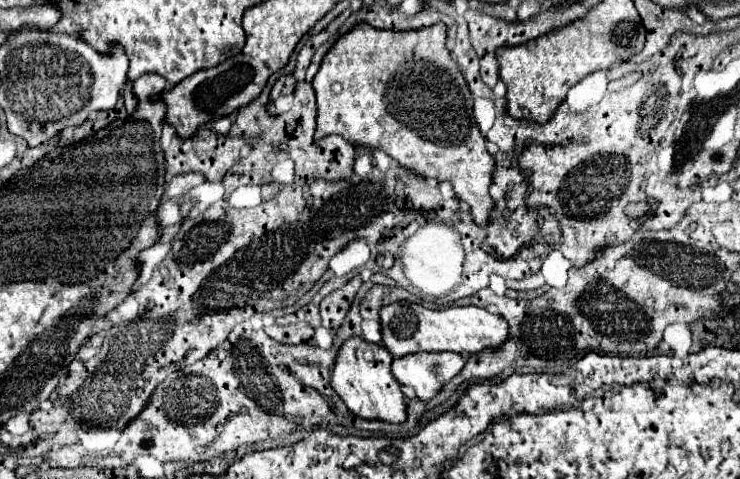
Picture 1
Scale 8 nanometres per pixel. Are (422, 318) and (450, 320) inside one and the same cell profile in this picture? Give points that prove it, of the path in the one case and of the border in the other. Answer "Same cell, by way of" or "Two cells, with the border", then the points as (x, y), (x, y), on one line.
Same cell, by way of (436, 318)

